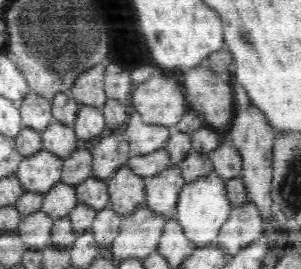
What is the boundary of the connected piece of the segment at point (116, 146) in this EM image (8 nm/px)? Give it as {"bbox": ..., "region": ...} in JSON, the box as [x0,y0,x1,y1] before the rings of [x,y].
{"bbox":[92,131,130,181],"region":[[[109,131],[92,149],[93,176],[107,181],[122,165],[128,163],[130,147],[126,134]]]}

